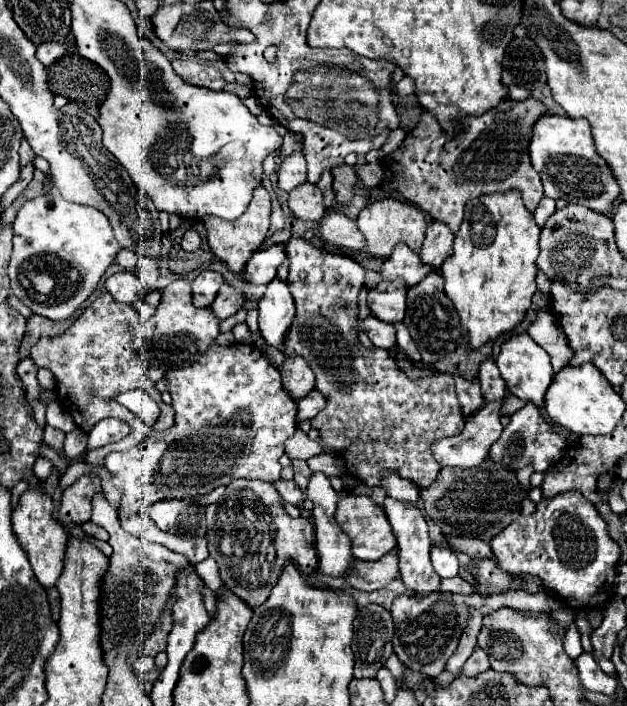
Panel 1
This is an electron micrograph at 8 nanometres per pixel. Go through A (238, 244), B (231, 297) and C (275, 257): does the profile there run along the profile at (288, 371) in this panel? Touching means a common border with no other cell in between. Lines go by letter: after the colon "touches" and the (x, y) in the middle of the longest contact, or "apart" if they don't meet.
A: apart
B: apart
C: apart

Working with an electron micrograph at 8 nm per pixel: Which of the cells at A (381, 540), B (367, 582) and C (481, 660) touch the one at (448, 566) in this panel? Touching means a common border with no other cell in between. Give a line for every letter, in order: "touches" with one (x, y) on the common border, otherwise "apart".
A: apart
B: apart
C: apart

